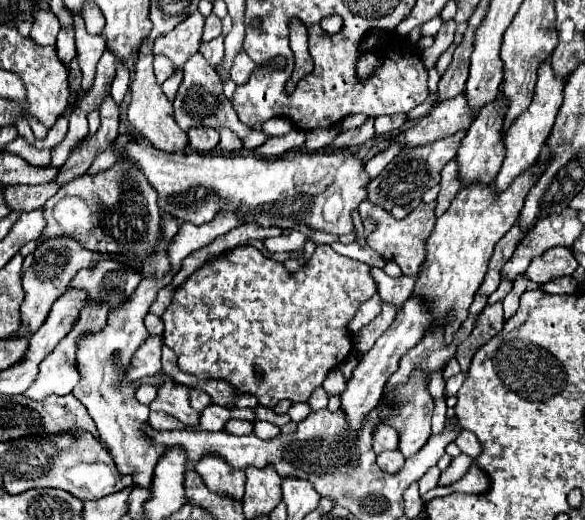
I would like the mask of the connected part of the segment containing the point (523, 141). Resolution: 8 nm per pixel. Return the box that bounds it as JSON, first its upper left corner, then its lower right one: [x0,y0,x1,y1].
[496,61,566,191]

